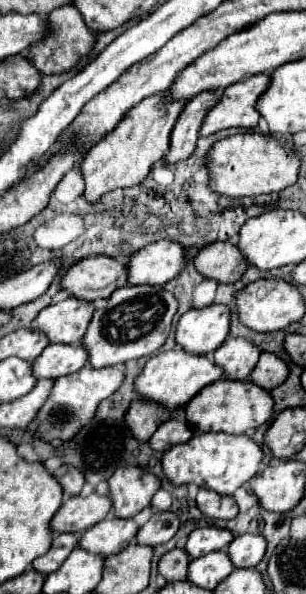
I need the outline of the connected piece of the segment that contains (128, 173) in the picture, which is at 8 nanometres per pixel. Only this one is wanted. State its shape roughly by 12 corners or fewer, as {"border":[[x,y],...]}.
{"border":[[149,96],[81,162],[97,204],[139,184],[169,150],[185,104]]}

